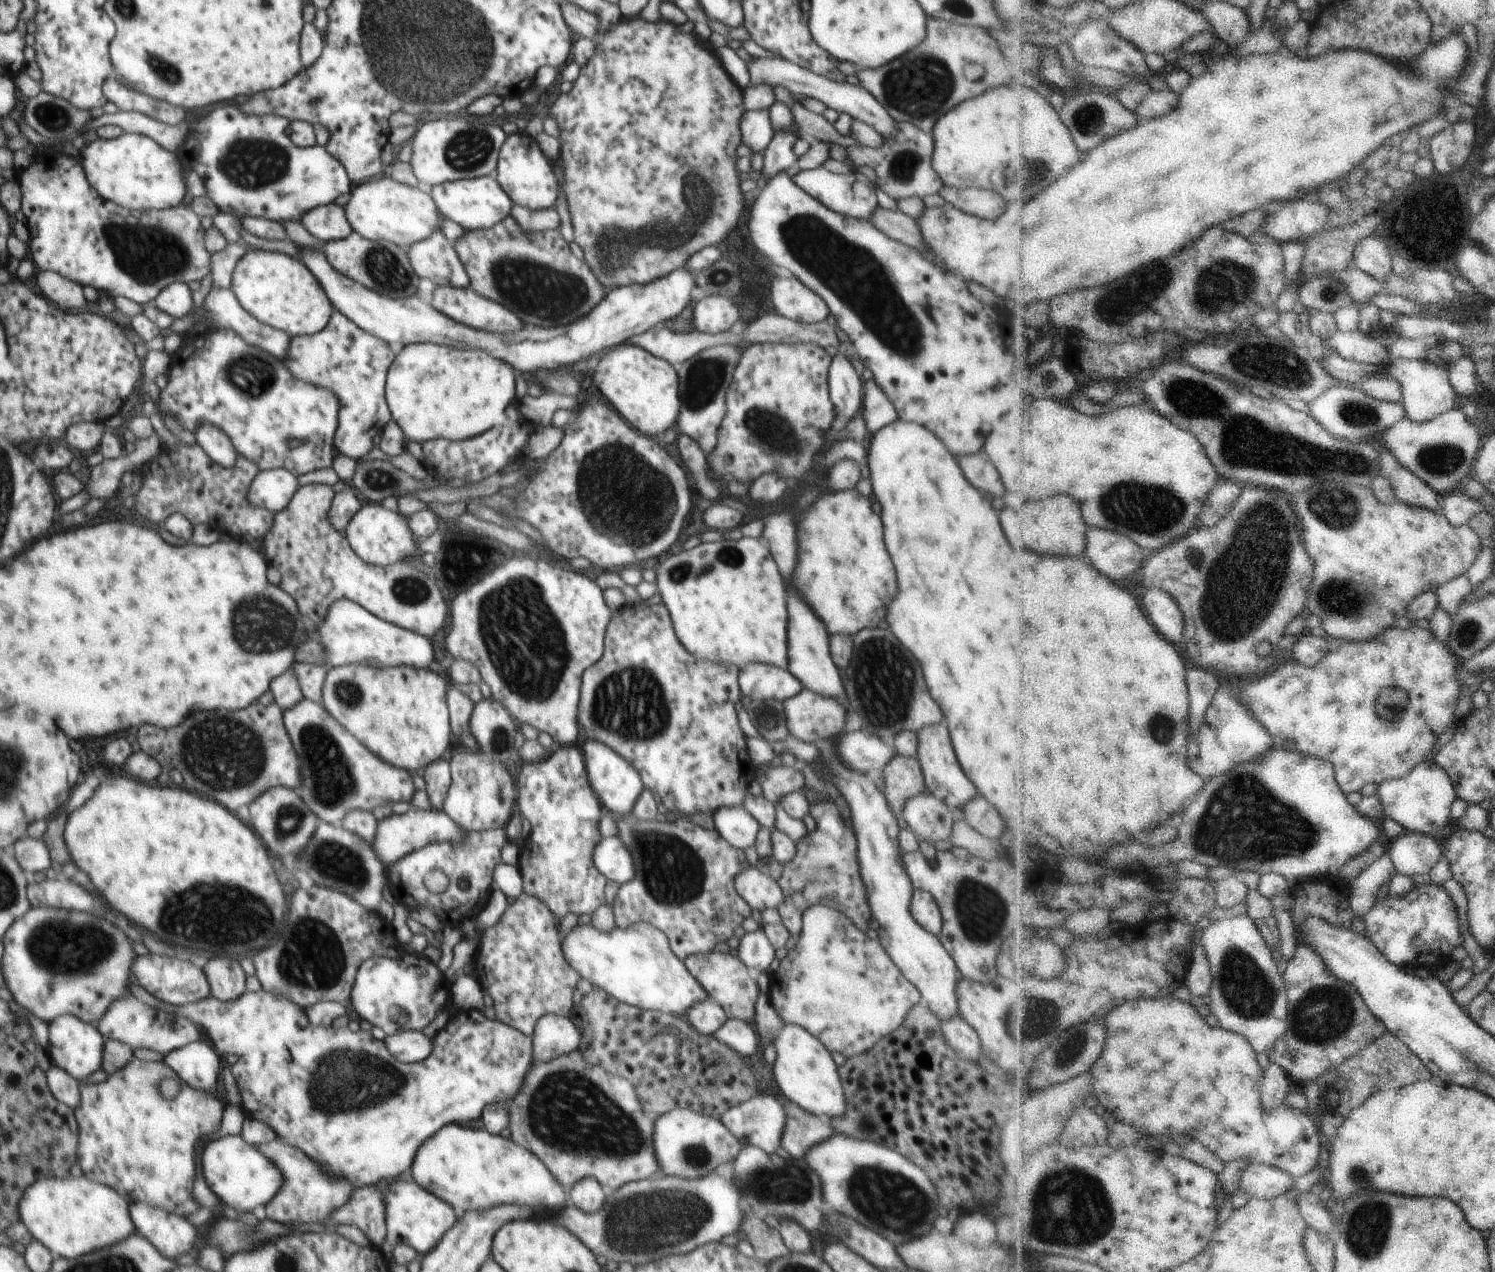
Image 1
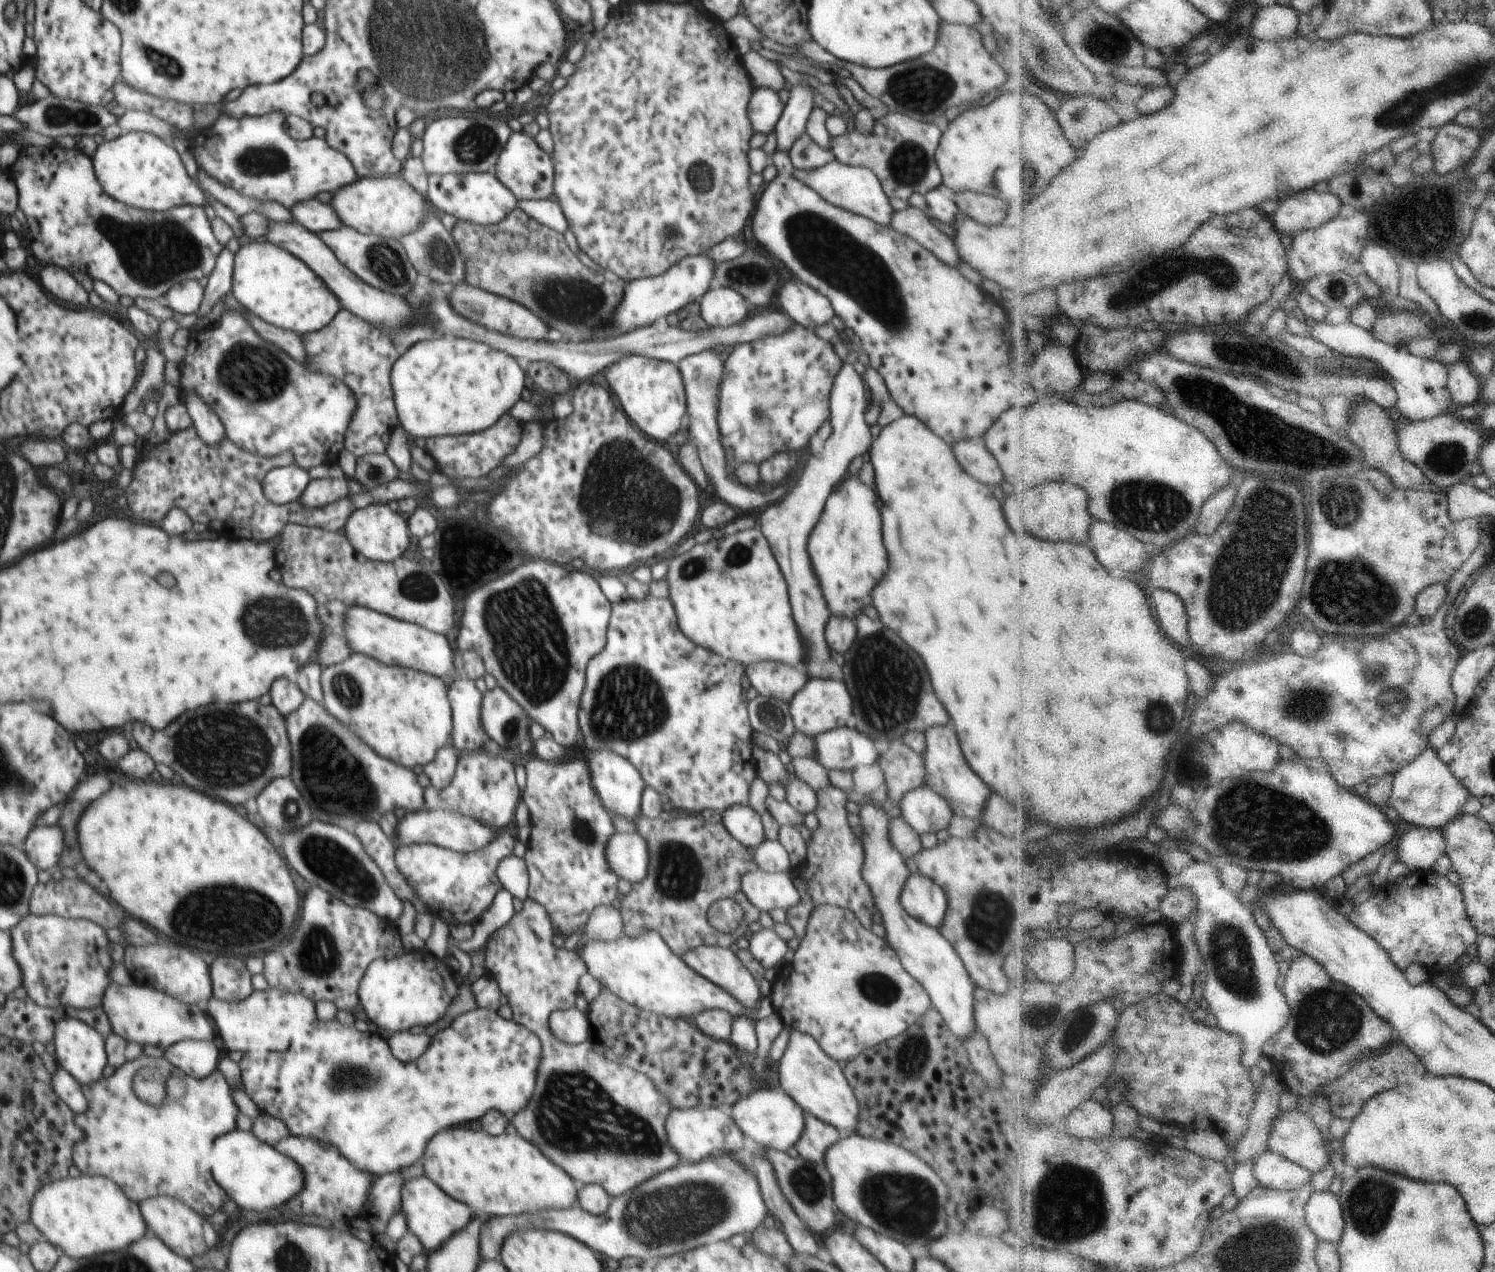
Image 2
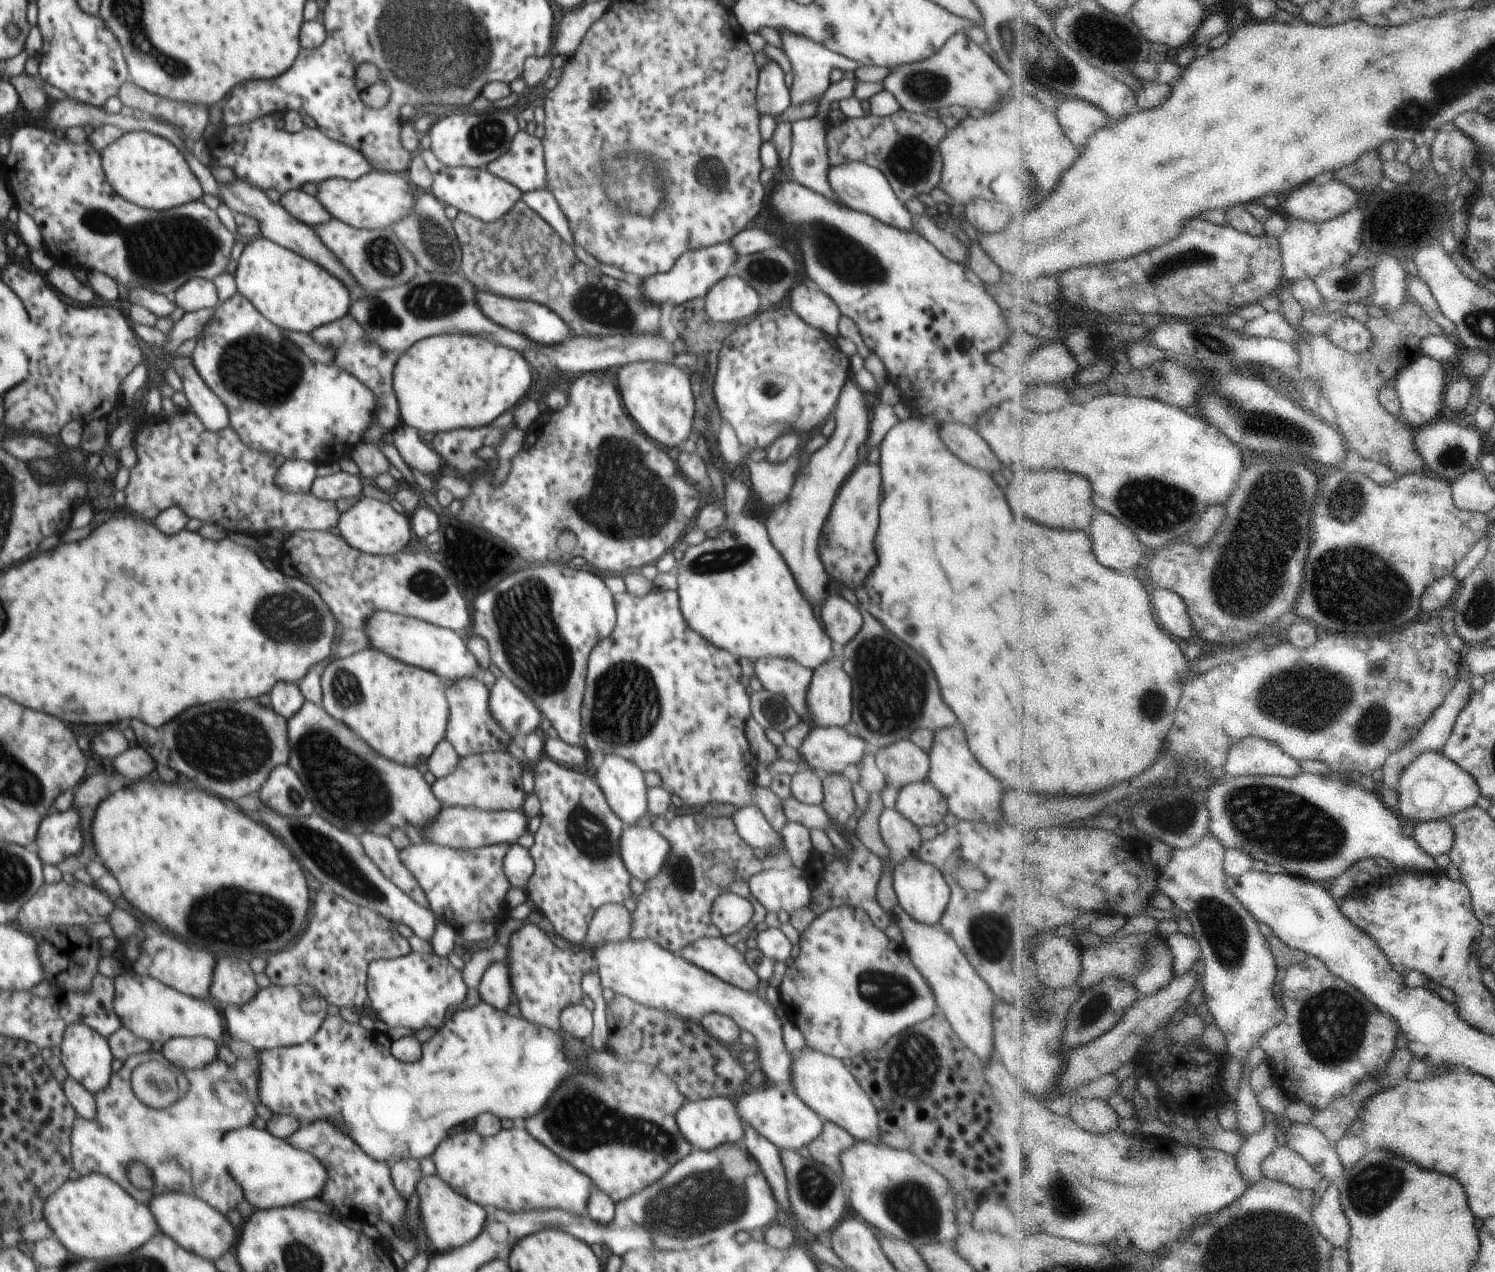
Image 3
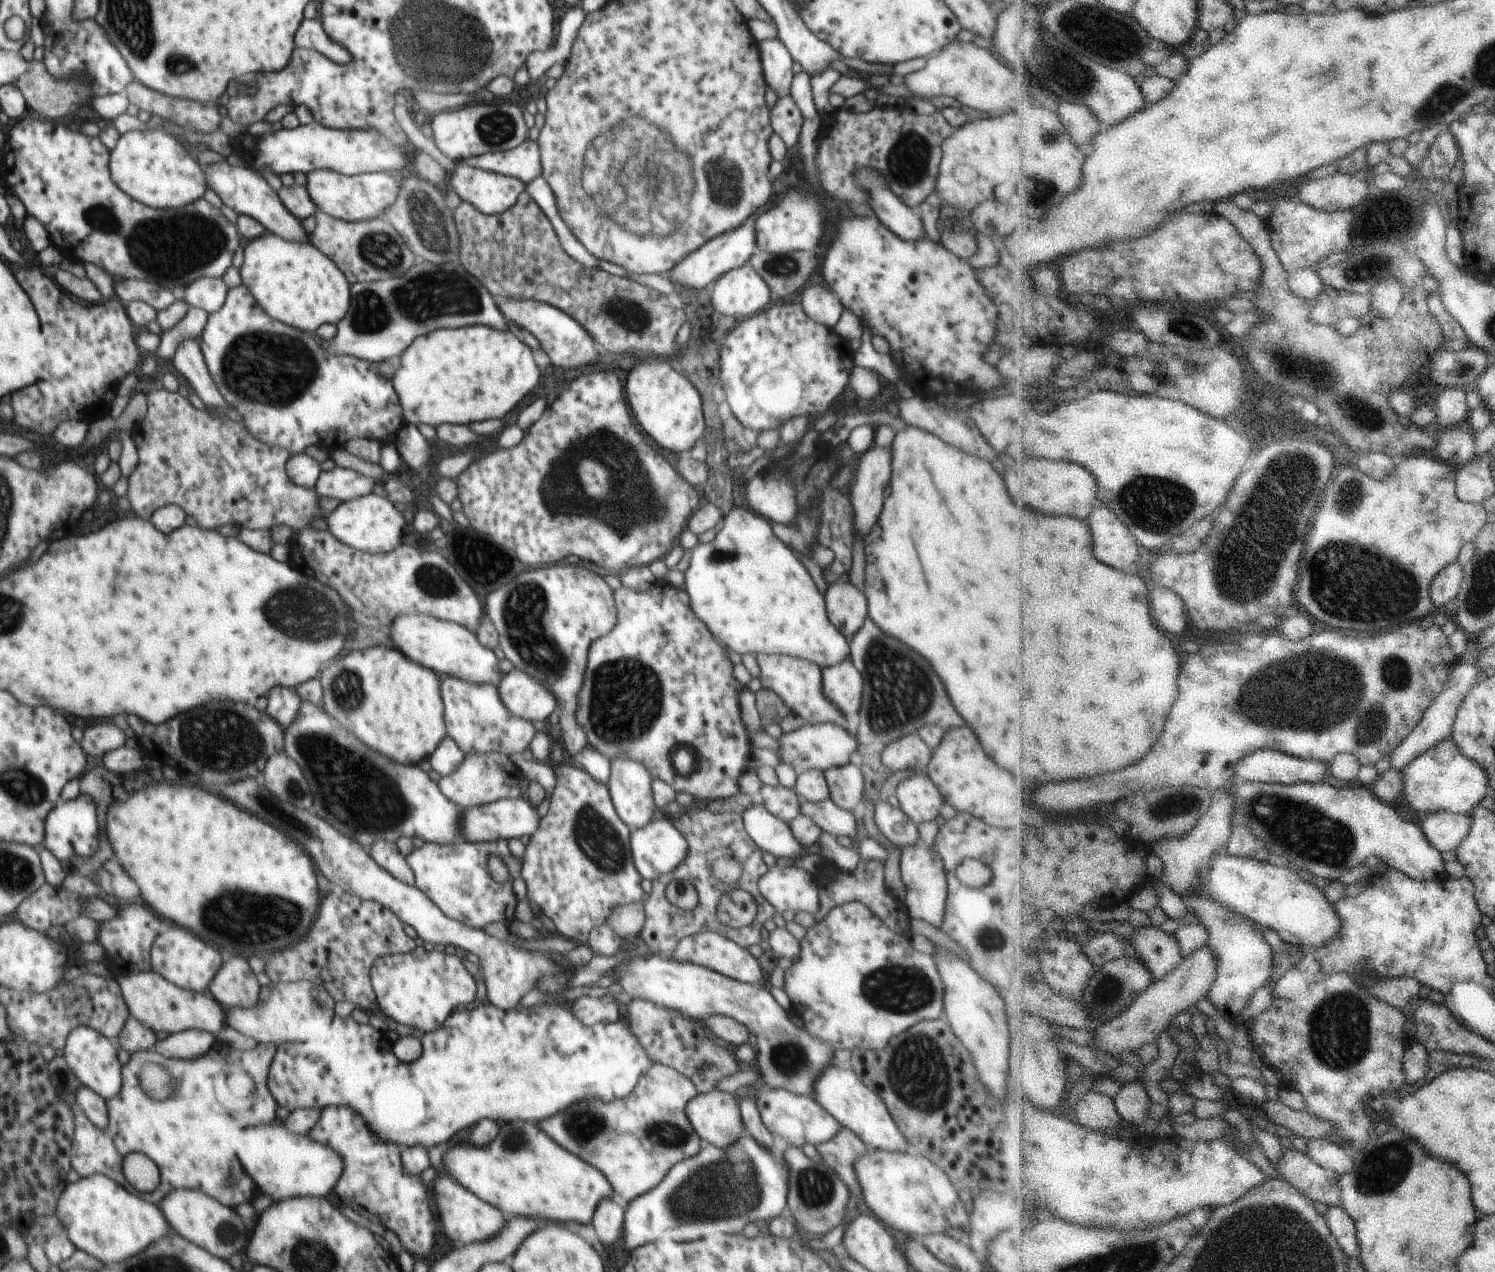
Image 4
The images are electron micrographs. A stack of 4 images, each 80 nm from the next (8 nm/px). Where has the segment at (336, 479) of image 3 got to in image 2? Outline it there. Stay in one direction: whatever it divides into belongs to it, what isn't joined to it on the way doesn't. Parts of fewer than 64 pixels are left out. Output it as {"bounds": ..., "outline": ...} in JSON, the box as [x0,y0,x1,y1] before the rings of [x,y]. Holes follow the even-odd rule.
{"bounds":[296,479,348,511],"outline":[[[317,479],[311,480],[296,501],[304,509],[310,511],[321,509],[337,499],[348,497],[348,479]]]}

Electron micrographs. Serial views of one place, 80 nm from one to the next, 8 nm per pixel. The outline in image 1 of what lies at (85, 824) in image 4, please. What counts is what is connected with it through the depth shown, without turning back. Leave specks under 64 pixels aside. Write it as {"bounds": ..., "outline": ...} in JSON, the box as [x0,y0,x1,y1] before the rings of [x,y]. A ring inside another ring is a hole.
{"bounds":[10,836,52,874],"outline":[[[28,836],[18,839],[10,848],[15,861],[26,874],[44,872],[51,867],[52,860],[42,839]]]}

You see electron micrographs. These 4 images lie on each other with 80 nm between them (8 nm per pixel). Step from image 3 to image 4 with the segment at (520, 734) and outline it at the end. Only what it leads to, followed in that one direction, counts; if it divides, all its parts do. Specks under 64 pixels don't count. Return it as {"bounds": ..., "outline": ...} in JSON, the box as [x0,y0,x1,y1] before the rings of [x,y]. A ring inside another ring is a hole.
{"bounds":[497,669,558,726],"outline":[[[513,669],[497,683],[498,694],[508,708],[518,718],[528,718],[530,722],[539,723],[548,720],[553,726],[558,725],[556,713],[558,700],[546,690],[544,684],[526,676],[524,672]]]}

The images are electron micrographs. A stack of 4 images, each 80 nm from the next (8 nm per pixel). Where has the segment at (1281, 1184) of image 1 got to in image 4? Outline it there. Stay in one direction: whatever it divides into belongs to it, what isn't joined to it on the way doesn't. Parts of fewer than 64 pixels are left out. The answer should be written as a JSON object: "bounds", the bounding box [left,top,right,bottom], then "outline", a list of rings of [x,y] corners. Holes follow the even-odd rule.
{"bounds":[1275,1147,1344,1206],"outline":[[[1292,1147],[1284,1150],[1284,1160],[1275,1168],[1296,1189],[1314,1201],[1332,1206],[1344,1206],[1342,1178],[1333,1177],[1314,1158]]]}

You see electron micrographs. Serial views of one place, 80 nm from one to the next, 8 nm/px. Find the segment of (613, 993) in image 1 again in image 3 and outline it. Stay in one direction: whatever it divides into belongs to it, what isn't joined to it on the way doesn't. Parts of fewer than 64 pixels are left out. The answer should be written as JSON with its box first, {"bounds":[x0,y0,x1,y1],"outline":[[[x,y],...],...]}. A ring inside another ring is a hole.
{"bounds":[590,938,793,1086],"outline":[[[628,938],[623,941],[607,942],[596,945],[590,954],[594,966],[598,966],[598,974],[603,988],[610,988],[616,995],[631,998],[642,1006],[663,1010],[664,1013],[679,1014],[682,1018],[694,1019],[696,1022],[710,1013],[726,1014],[742,1029],[752,1033],[759,1042],[758,1060],[769,1084],[784,1084],[791,1086],[791,1064],[793,1052],[788,1053],[782,1044],[782,1027],[780,1026],[774,1008],[766,1000],[763,992],[751,993],[732,986],[716,978],[713,974],[698,968],[688,962],[680,953],[673,953],[656,941]]]}

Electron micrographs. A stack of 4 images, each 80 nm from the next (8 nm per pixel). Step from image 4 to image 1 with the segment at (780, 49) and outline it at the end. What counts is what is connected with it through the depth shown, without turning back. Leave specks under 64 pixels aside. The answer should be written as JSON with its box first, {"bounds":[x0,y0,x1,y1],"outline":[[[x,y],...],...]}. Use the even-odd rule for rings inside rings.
{"bounds":[741,109,772,156],"outline":[[[769,109],[744,112],[741,118],[741,144],[748,146],[752,156],[764,150],[772,140],[772,126],[770,126]]]}

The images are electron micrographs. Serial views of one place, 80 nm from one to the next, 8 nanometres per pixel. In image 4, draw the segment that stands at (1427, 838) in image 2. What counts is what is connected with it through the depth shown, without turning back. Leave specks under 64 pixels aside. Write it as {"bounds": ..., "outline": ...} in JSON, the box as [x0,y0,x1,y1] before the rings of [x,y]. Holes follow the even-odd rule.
{"bounds":[1422,809,1472,852],"outline":[[[1472,809],[1464,813],[1444,810],[1422,819],[1428,840],[1434,842],[1442,852],[1457,850],[1460,842],[1466,840],[1472,826]]]}

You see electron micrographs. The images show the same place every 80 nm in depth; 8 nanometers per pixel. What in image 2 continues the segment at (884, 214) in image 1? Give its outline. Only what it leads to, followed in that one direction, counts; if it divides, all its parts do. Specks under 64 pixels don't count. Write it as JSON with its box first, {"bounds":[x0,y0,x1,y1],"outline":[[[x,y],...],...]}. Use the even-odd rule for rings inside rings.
{"bounds":[888,208,960,266],"outline":[[[912,208],[895,210],[891,214],[888,226],[896,232],[914,239],[944,264],[948,264],[948,266],[960,264],[950,237],[944,232],[940,232],[922,211]]]}

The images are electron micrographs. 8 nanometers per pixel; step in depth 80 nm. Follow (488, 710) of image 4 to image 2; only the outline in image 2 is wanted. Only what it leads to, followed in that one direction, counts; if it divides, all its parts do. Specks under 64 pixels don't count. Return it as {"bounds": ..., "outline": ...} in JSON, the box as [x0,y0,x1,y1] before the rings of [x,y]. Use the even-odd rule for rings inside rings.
{"bounds":[447,680,489,753],"outline":[[[454,680],[447,689],[448,700],[451,706],[451,735],[448,746],[452,747],[456,753],[481,752],[481,744],[485,740],[489,740],[481,727],[480,720],[480,704],[482,702],[482,694],[474,688],[472,680]]]}

